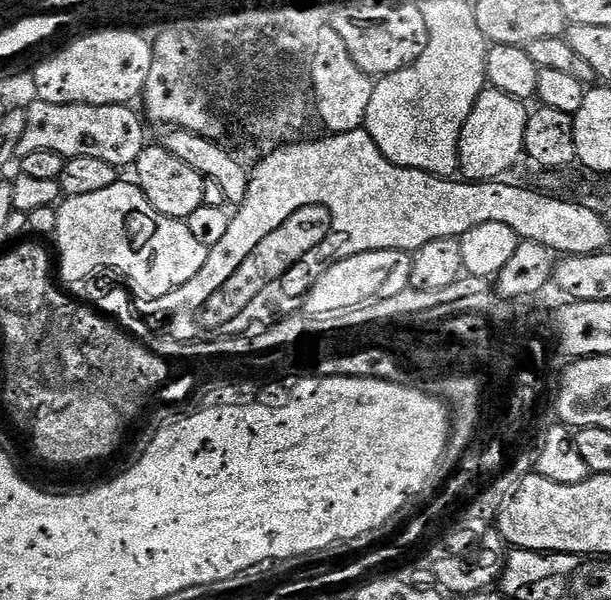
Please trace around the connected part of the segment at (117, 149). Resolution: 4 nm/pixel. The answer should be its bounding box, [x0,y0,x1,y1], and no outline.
[16,98,147,169]

